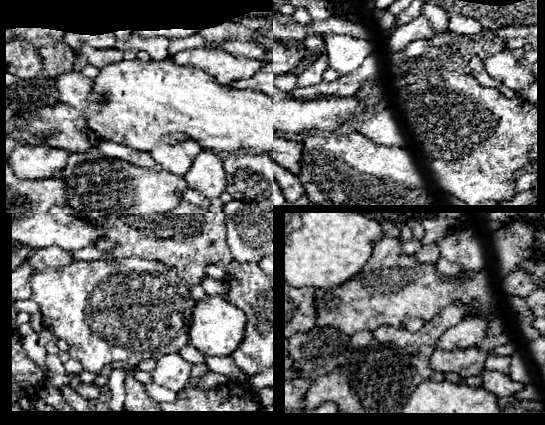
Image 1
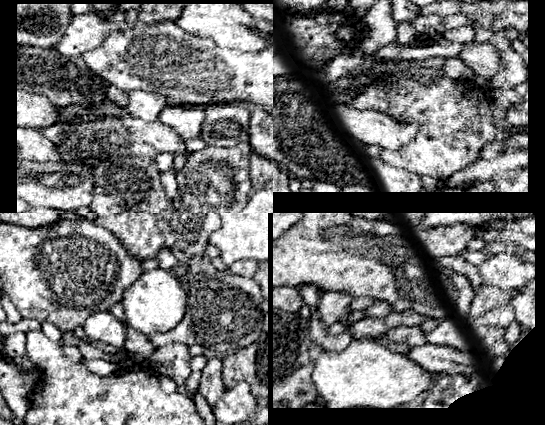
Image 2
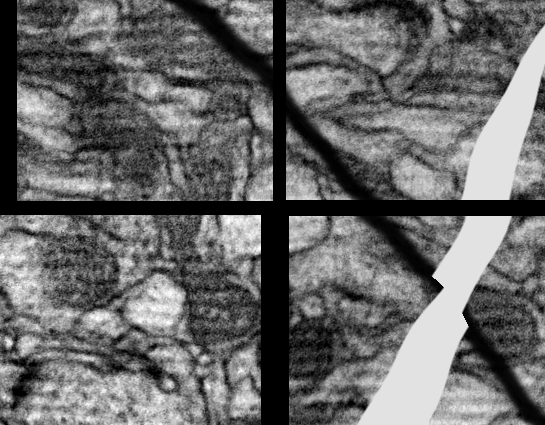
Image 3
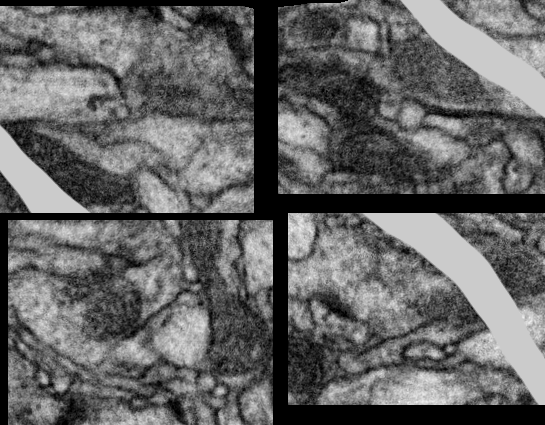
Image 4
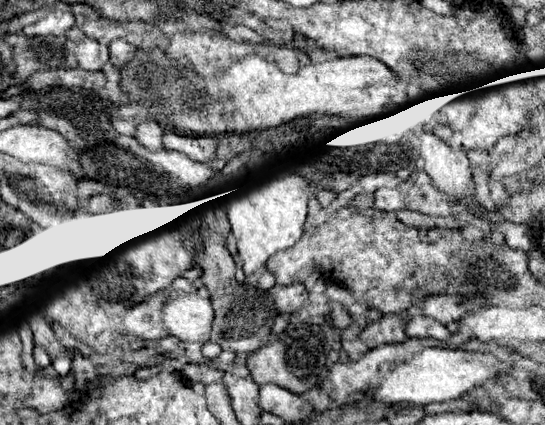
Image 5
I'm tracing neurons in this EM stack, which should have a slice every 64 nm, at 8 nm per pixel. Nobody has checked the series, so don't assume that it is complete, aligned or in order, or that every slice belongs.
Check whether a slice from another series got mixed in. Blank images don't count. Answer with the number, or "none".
none

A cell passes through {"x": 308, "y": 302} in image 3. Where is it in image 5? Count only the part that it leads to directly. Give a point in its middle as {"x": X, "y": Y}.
{"x": 288, "y": 299}

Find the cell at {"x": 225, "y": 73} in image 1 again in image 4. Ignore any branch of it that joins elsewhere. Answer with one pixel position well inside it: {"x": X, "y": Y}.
{"x": 503, "y": 14}

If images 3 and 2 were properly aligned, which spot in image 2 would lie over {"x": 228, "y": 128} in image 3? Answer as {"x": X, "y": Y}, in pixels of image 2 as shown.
{"x": 226, "y": 153}

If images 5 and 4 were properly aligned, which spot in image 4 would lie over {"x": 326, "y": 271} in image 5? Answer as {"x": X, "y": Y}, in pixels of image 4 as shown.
{"x": 331, "y": 296}

